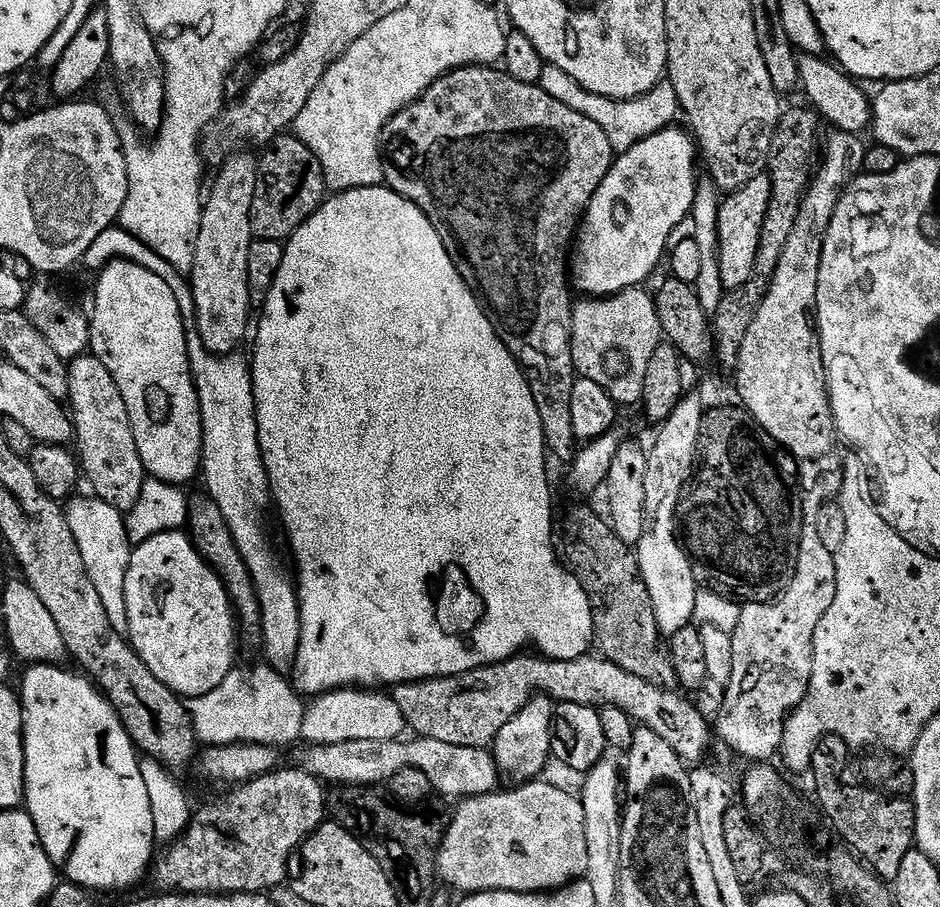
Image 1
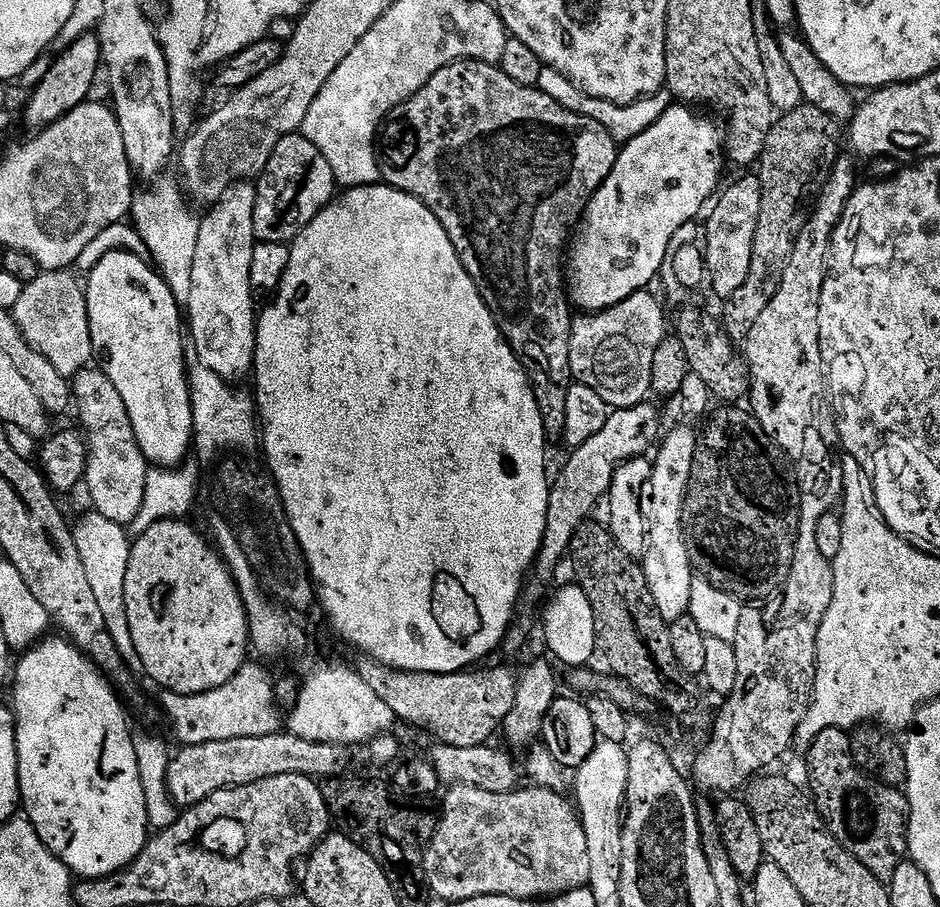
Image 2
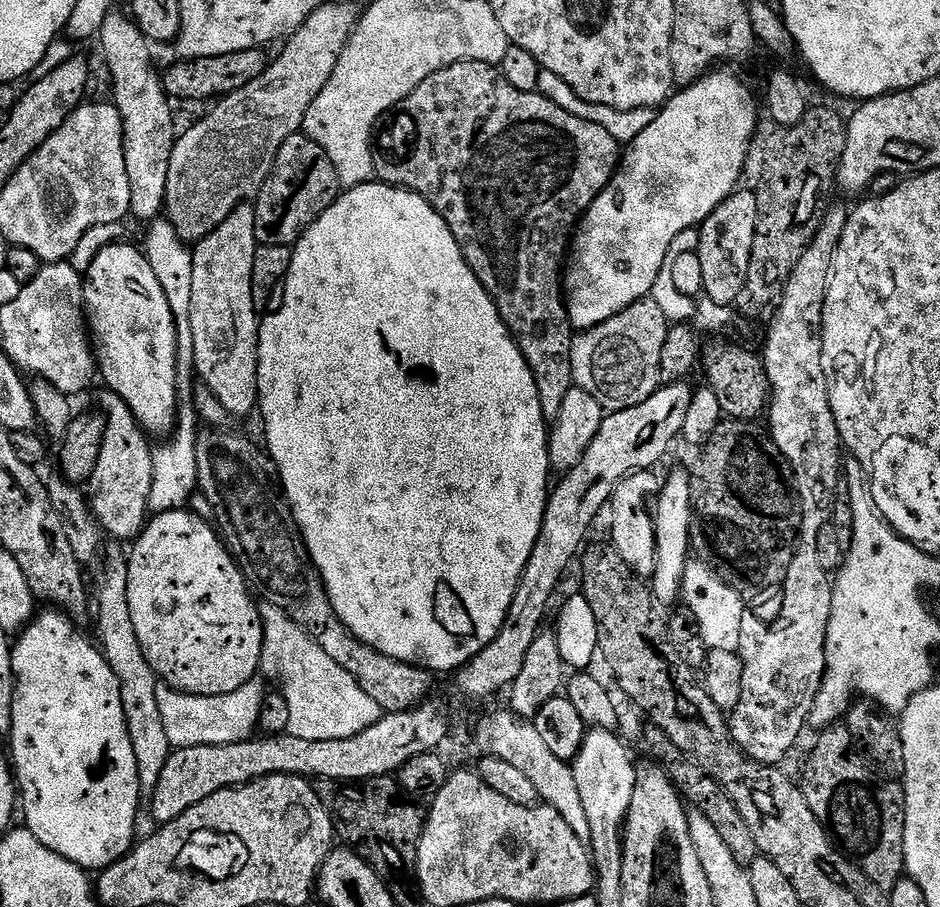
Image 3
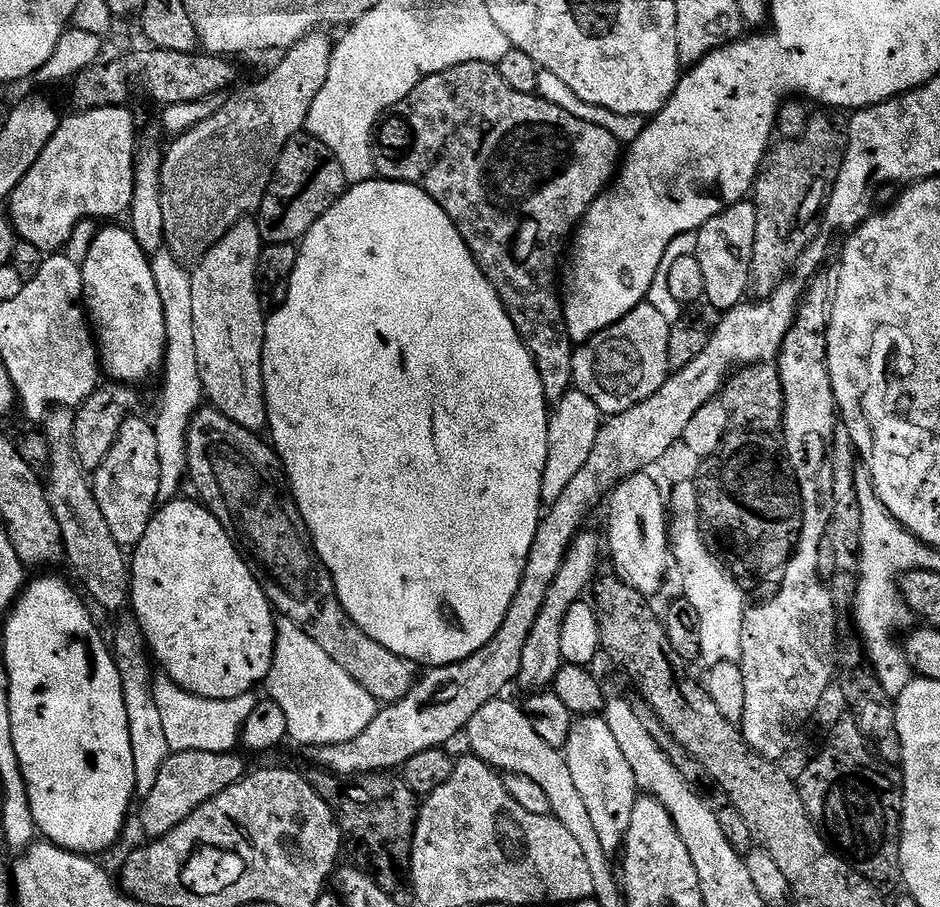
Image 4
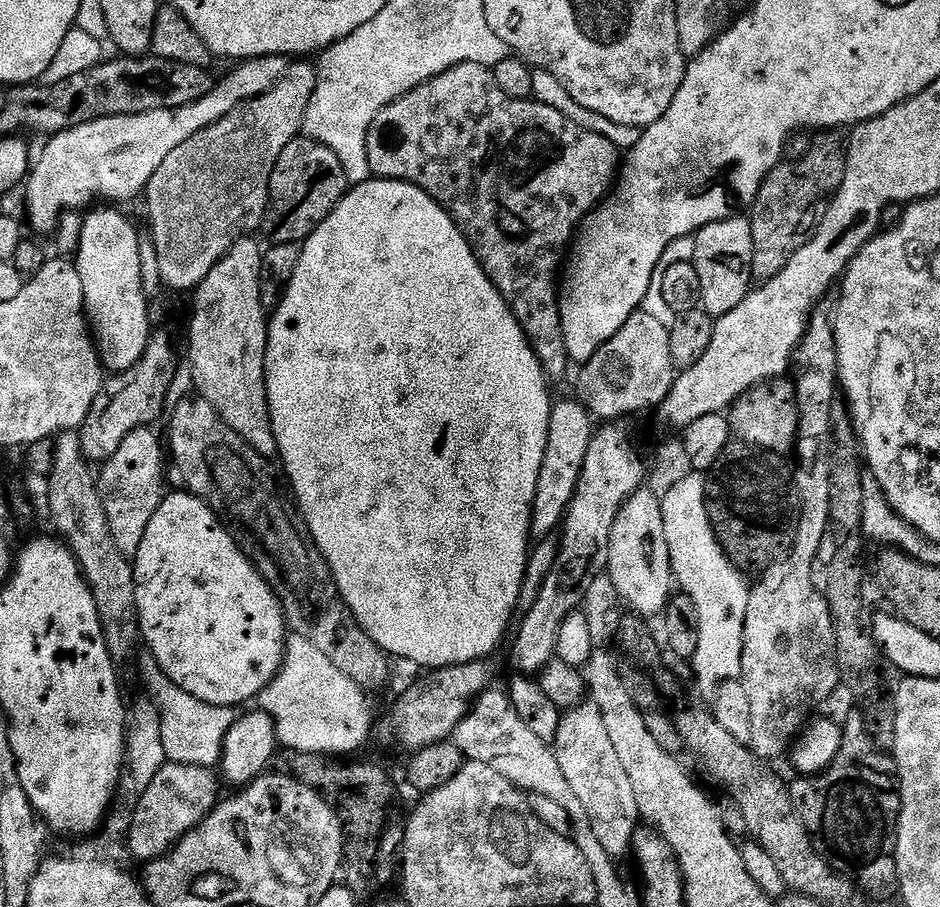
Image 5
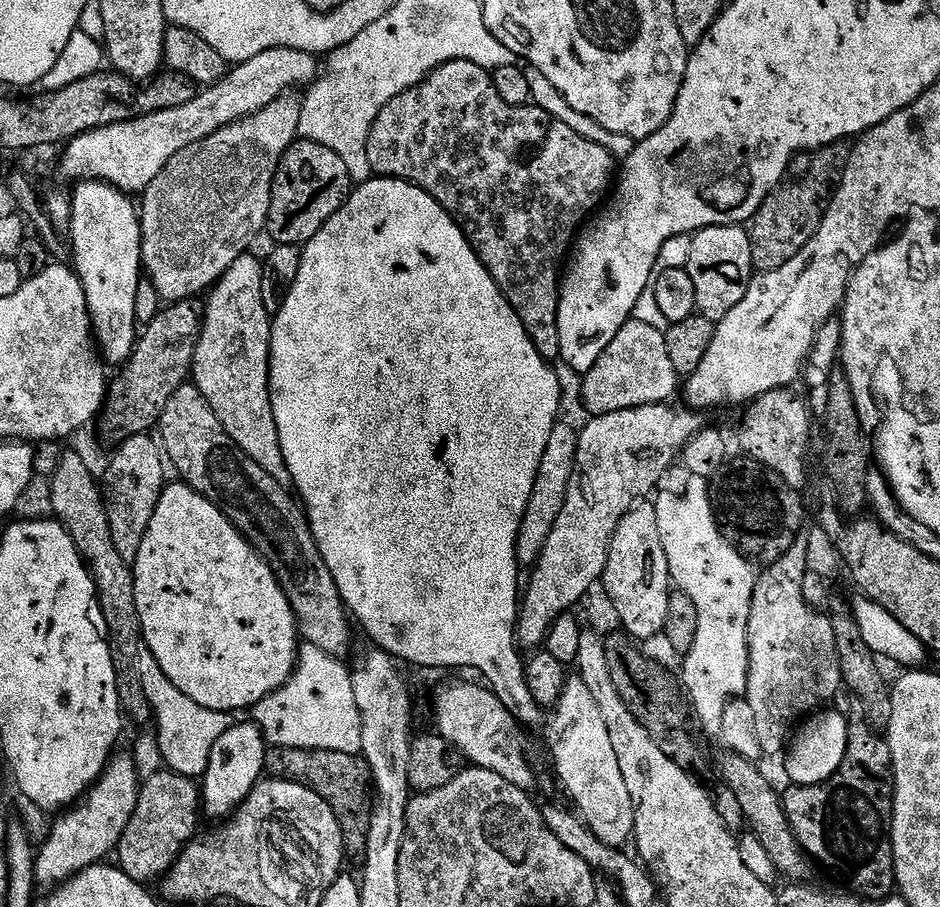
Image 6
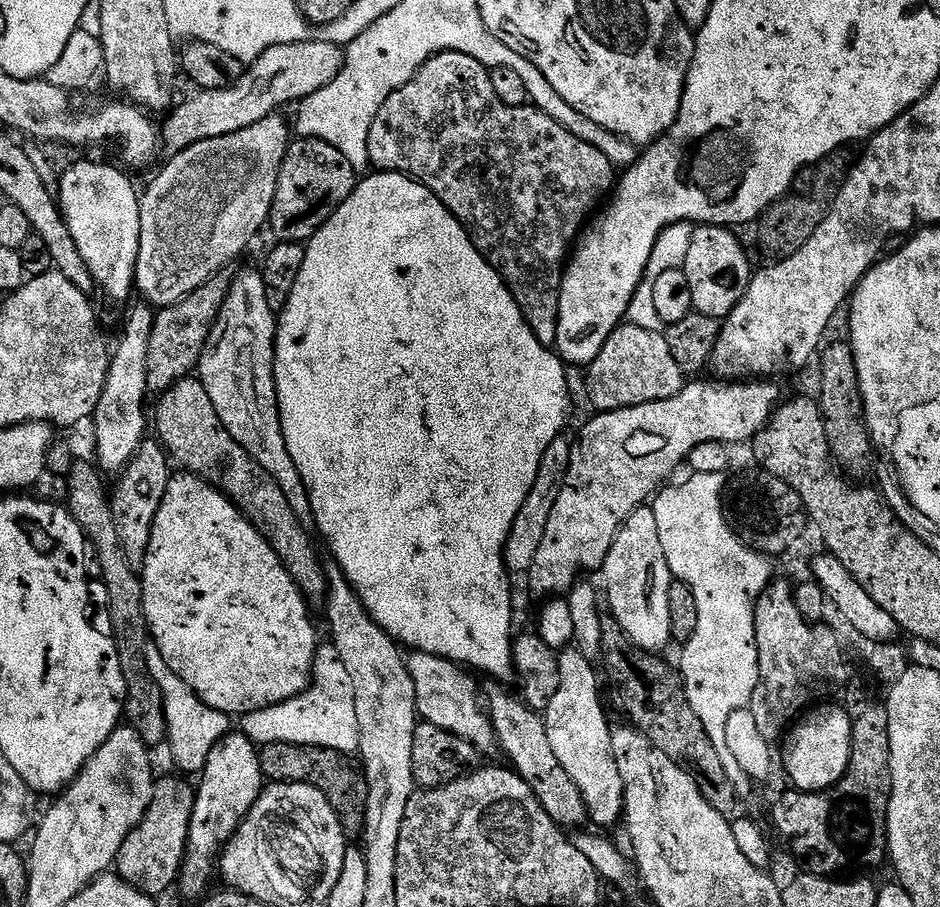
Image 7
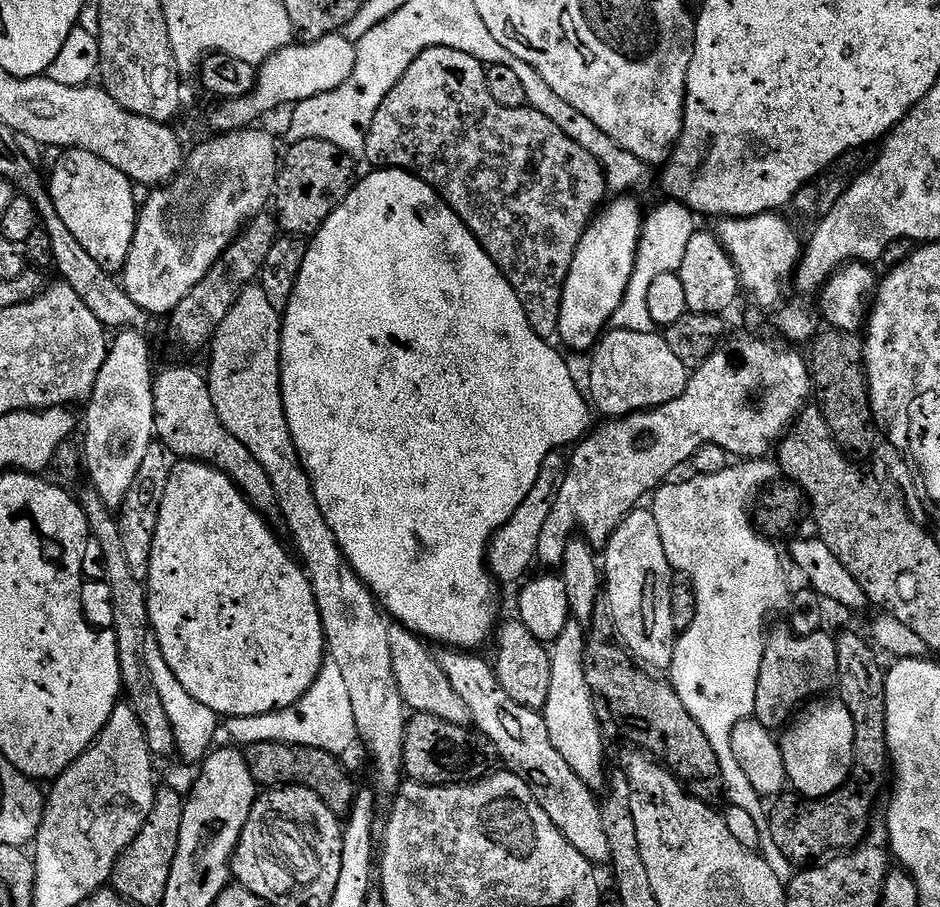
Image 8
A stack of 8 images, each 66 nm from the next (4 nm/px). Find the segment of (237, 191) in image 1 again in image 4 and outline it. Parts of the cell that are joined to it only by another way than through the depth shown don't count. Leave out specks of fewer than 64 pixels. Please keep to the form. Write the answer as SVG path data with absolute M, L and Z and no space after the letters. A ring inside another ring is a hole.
M255 219L239 220L213 248L203 253L201 264L191 273L194 347L204 396L230 423L253 434L263 433L268 426L264 397L266 316L260 313L261 289L256 275L261 247L260 228Z

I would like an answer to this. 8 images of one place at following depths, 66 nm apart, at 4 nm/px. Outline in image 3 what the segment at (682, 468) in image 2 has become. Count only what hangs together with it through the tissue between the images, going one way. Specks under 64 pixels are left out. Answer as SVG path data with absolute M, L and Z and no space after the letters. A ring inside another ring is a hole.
M687 471L672 472L668 480L666 476L655 497L651 513L656 527L656 565L650 577L652 595L661 605L672 603L675 605L682 596L684 571L690 559L692 539L692 487Z

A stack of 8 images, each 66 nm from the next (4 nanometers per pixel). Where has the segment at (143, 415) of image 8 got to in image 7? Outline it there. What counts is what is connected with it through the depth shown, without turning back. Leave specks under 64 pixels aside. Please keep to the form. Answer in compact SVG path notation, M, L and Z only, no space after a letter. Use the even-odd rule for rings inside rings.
M139 302L132 308L132 313L128 316L128 321L124 324L124 333L120 336L120 341L114 344L114 351L110 356L108 365L108 377L106 386L102 390L102 398L98 398L98 406L94 413L96 420L96 457L95 463L98 465L101 473L119 474L134 458L134 454L140 449L141 444L146 439L146 433L149 431L150 420L144 417L144 399L150 396L148 391L148 371L146 370L146 354L150 350L150 330L154 326L156 312L153 305L147 302Z

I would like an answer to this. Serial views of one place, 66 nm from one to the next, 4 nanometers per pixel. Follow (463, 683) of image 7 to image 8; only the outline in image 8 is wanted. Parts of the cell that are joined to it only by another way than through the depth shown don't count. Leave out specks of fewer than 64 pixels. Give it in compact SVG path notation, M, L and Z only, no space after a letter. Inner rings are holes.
M393 623L389 627L388 637L394 678L409 709L413 713L425 712L446 722L467 725L470 717L466 702L462 702L462 698L458 698L458 694L454 691L454 686L450 686L450 678L446 678L446 674L440 669L435 655L431 651L428 653L429 645L421 637L415 636L410 629L403 628L398 623Z

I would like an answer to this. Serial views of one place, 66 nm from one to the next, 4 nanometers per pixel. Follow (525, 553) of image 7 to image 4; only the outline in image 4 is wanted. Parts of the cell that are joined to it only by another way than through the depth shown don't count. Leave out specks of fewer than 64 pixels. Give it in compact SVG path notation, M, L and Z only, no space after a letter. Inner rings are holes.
M569 390L561 400L555 401L554 411L548 421L548 457L542 474L540 498L545 505L551 506L558 498L562 498L566 486L570 486L578 470L586 466L586 458L590 458L590 450L594 450L601 423L602 413L598 406L594 406L594 402L590 402L590 398L586 398L586 394Z

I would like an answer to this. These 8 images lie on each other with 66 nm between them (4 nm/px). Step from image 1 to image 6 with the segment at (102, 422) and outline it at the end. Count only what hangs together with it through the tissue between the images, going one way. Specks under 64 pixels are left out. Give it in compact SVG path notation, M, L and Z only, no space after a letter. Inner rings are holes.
M152 434L129 436L117 448L120 449L108 464L108 473L102 476L102 491L118 554L122 554L126 563L135 565L142 538L146 538L146 526L150 526L150 518L154 518L154 510L158 510L158 498L162 498L166 487L166 453Z

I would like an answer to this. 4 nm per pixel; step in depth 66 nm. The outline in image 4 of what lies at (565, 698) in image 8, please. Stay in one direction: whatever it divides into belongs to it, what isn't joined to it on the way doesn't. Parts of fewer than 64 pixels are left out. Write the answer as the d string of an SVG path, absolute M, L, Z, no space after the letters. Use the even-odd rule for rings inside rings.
M603 715L577 719L570 738L564 743L562 755L568 763L570 778L574 778L574 786L578 786L578 794L582 794L582 802L586 802L590 823L598 834L598 842L602 842L602 850L609 854L619 853L634 814L638 789L630 764L622 758L622 750L618 750L618 742L614 742L614 734L610 734Z

